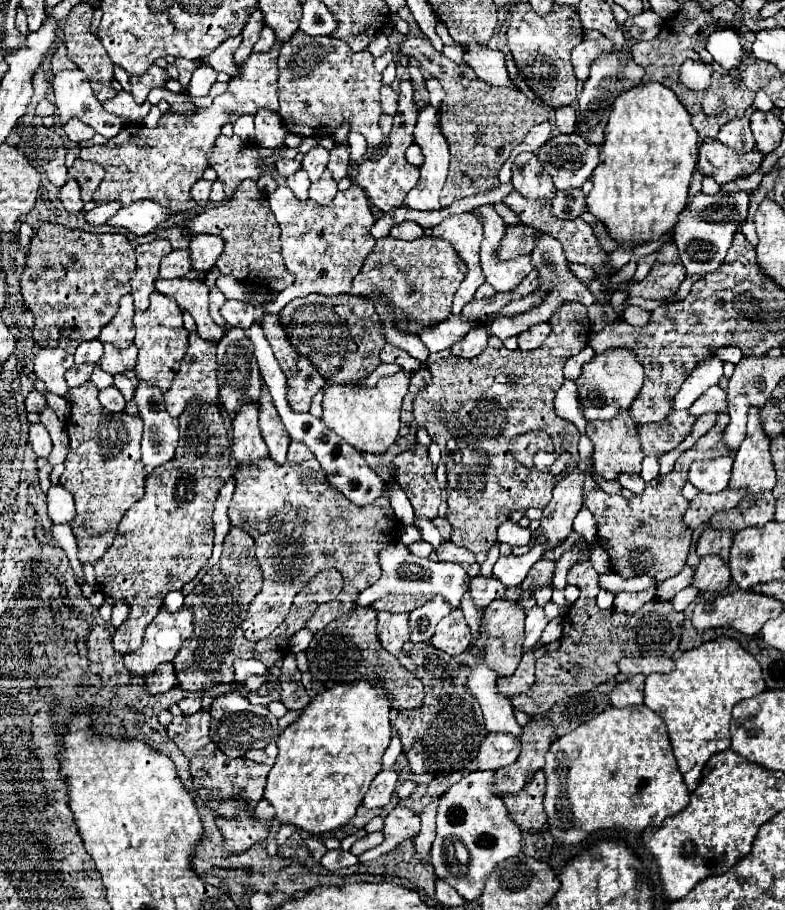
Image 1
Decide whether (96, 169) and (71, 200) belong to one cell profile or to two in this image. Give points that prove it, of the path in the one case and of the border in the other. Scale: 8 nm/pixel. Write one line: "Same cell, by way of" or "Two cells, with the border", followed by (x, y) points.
Two cells, with the border (68, 179), (75, 180), (75, 182), (79, 184), (80, 195), (84, 202)

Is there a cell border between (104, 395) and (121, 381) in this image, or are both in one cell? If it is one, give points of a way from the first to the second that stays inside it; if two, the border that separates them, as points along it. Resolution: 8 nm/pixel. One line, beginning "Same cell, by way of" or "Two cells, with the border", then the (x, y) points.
Two cells, with the border (114, 385), (115, 388), (117, 388), (117, 390), (119, 390), (119, 392), (121, 392), (121, 394), (123, 394), (123, 396), (128, 401)

